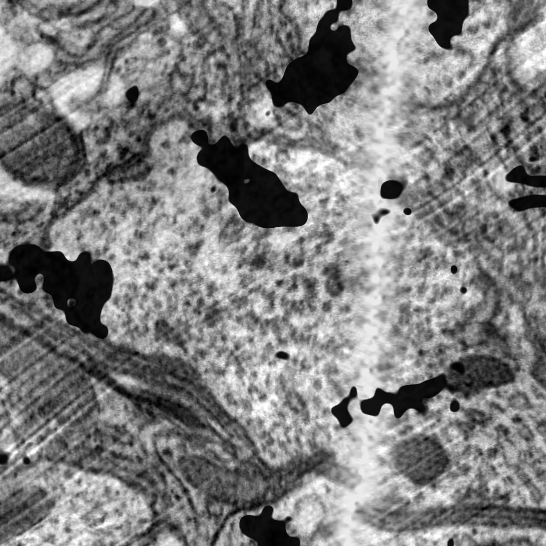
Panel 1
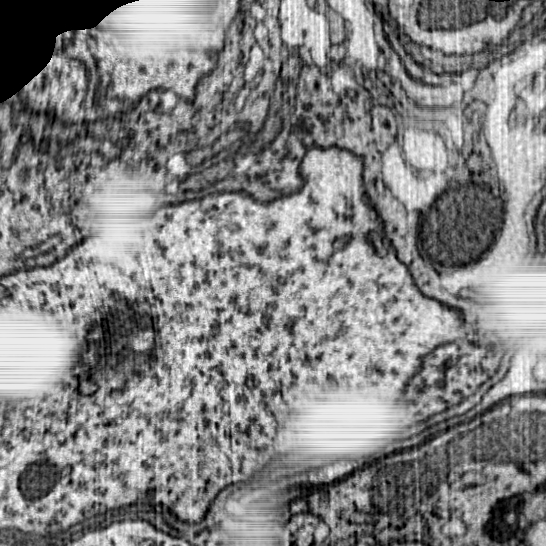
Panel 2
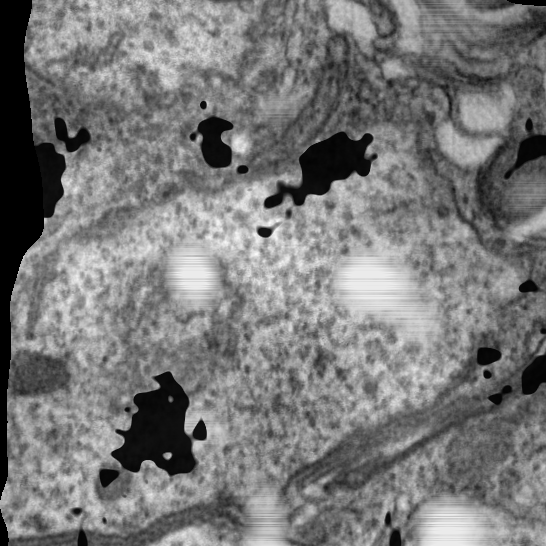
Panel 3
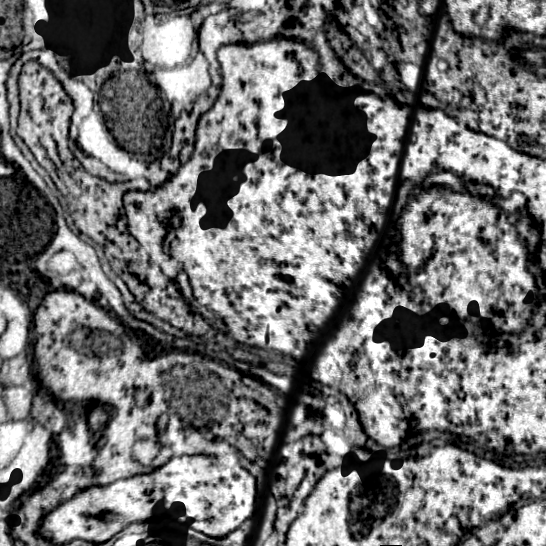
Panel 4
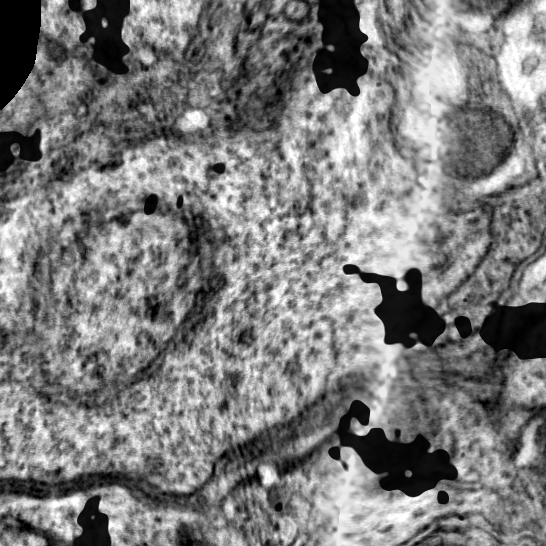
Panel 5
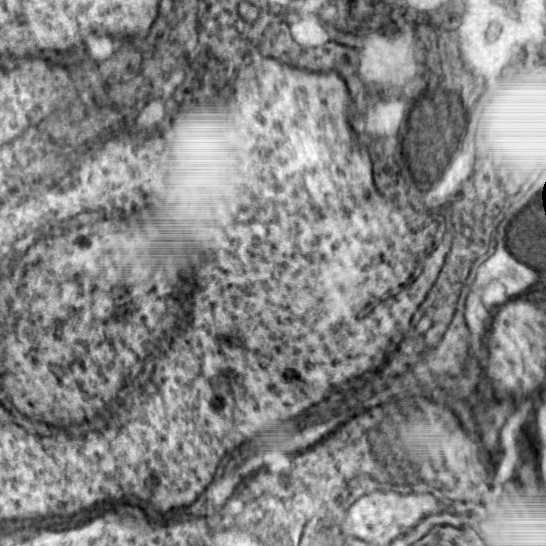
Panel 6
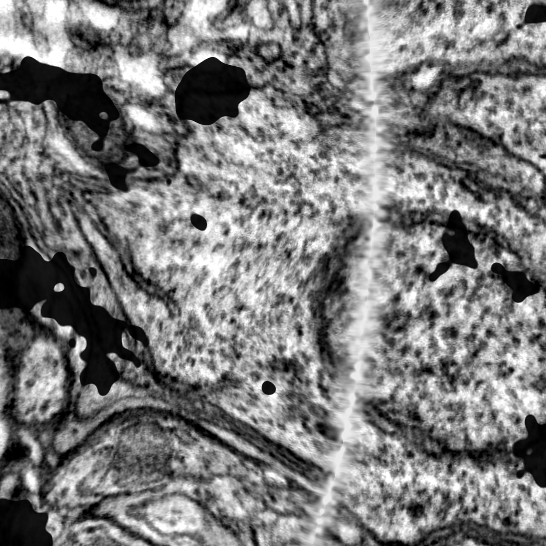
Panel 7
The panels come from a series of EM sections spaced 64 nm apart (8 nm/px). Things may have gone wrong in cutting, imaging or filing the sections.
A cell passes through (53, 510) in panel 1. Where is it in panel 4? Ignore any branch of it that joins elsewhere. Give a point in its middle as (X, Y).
(216, 501)

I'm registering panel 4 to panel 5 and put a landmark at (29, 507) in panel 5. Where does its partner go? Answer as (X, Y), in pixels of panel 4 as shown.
(535, 479)

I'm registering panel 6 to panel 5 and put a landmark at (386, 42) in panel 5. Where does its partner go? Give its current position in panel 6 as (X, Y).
(330, 36)

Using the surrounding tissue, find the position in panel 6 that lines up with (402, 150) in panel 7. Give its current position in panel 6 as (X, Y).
(130, 126)

